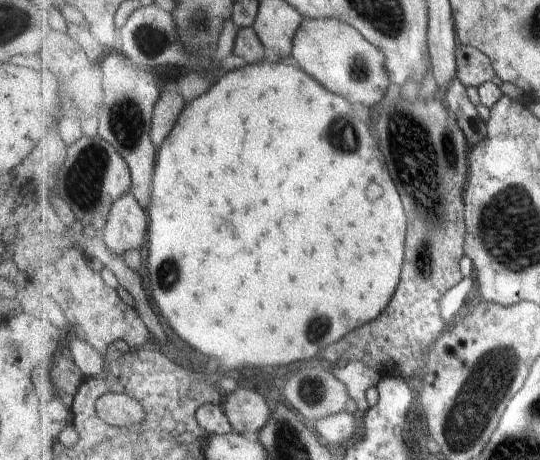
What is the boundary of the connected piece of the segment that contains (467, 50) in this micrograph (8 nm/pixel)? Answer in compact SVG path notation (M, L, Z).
M459 44L456 59L458 64L456 76L465 86L475 86L478 89L488 82L499 86L503 83L503 80L496 76L489 55L478 48Z

